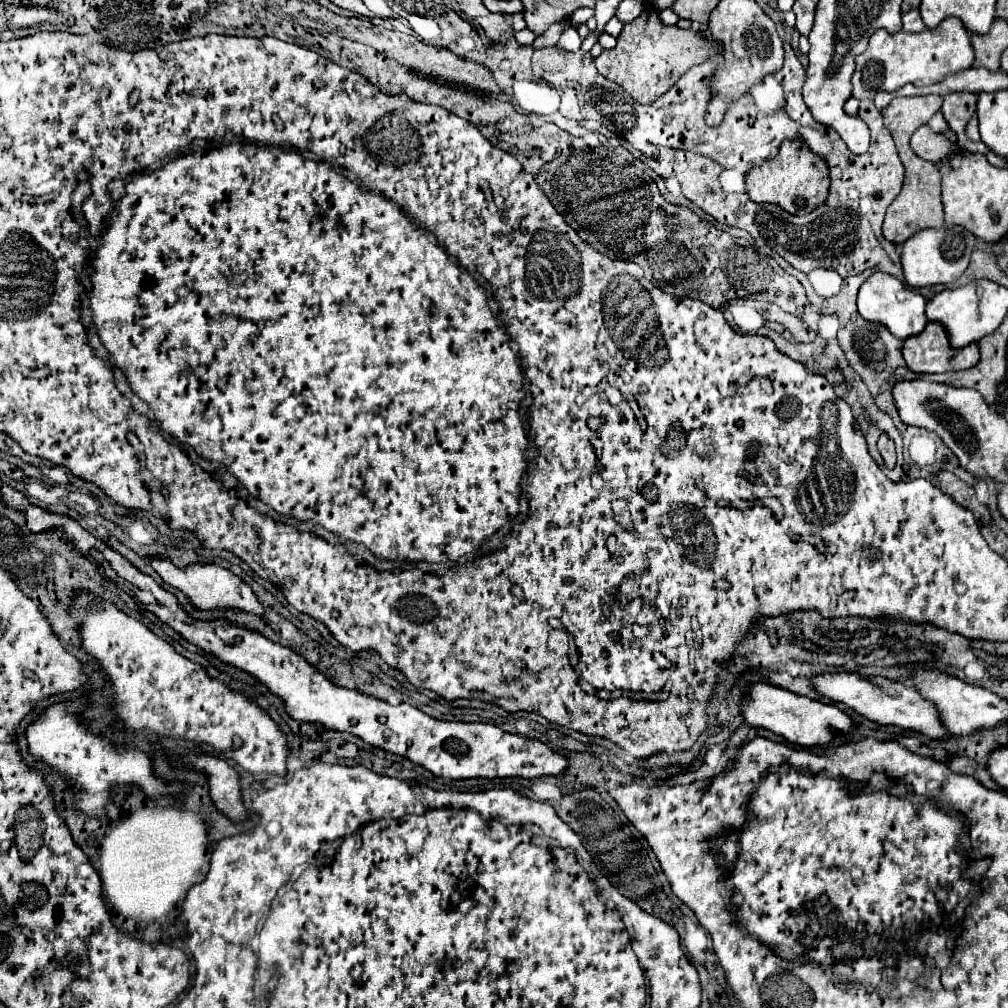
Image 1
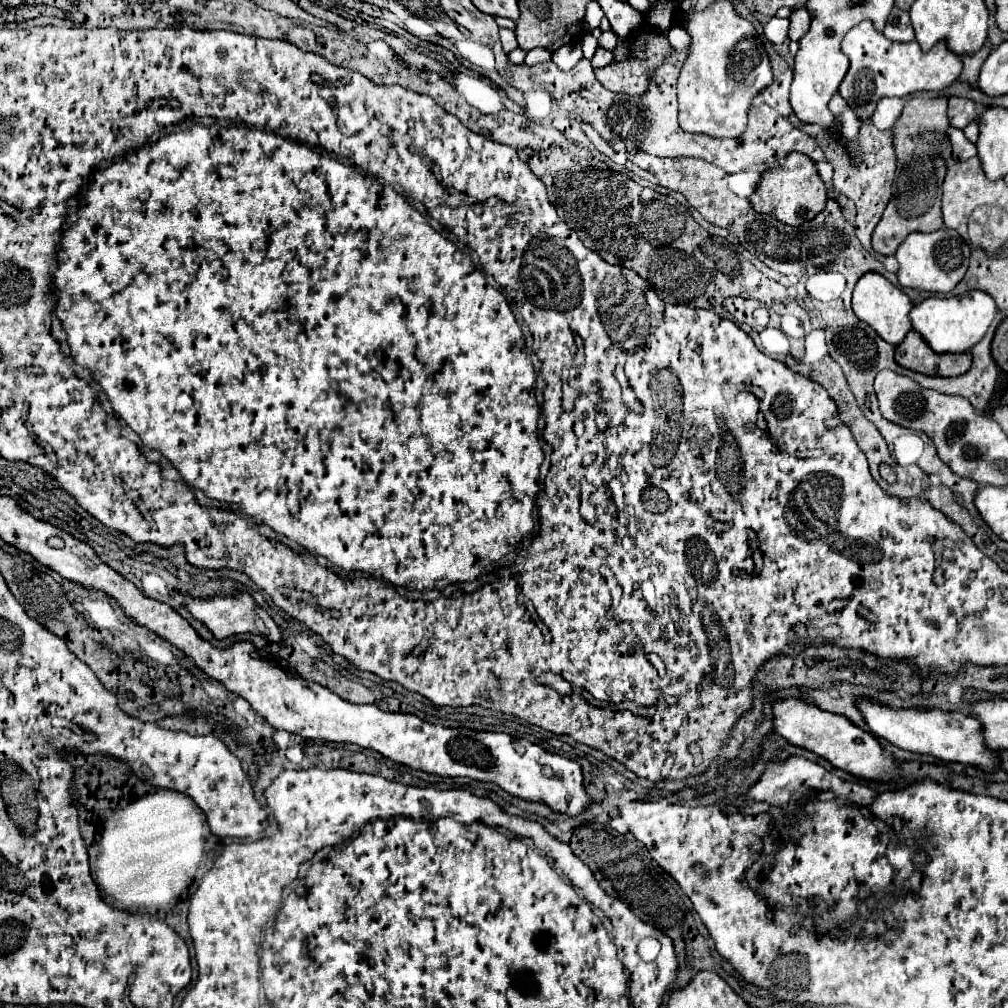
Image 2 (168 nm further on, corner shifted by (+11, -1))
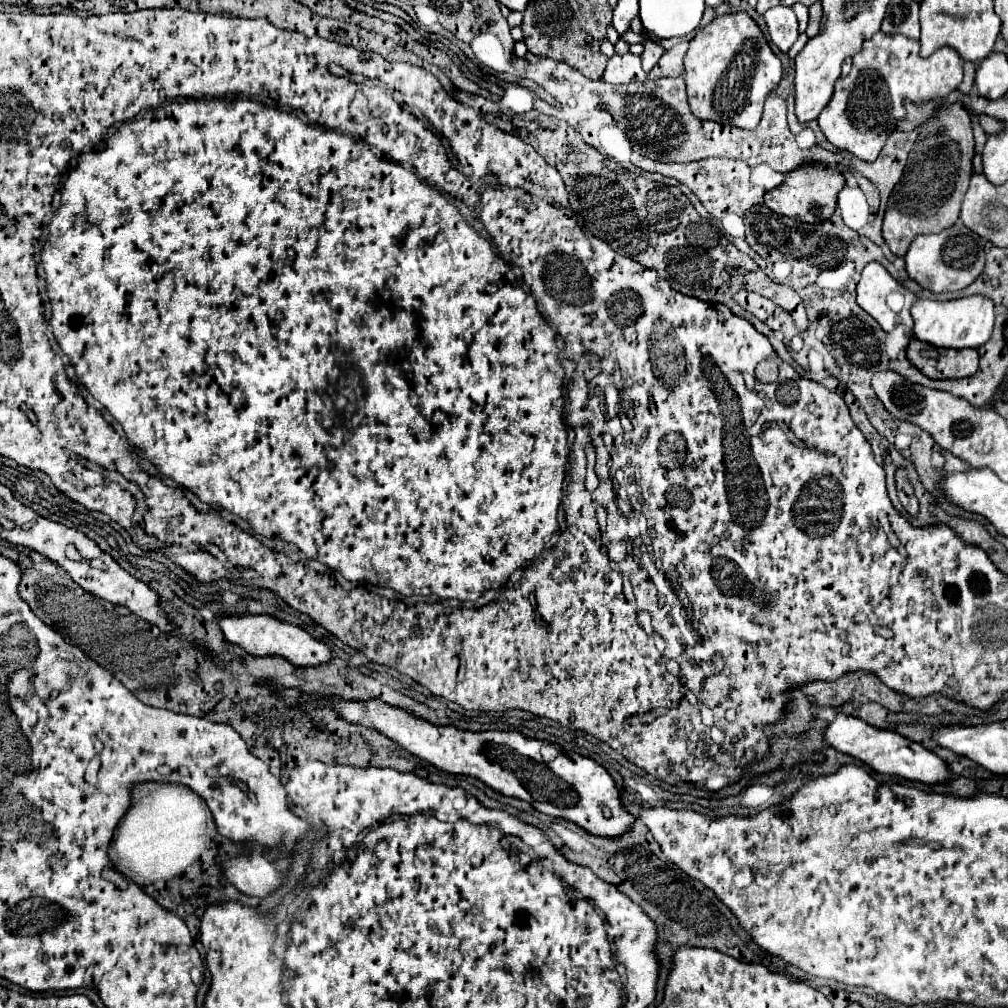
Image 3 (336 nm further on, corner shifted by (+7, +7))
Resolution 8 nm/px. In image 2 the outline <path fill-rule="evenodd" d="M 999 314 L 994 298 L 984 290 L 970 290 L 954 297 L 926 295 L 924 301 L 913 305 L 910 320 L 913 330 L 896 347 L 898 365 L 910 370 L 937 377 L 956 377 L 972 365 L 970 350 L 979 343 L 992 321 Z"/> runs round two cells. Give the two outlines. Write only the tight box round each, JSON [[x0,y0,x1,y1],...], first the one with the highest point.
[[910,289,999,354],[895,330,972,377]]

